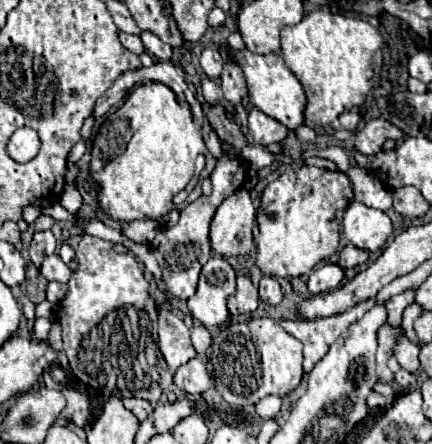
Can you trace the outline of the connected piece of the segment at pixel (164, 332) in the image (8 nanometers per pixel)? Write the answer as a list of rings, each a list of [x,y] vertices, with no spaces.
[[[174,314],[158,316],[158,346],[170,372],[176,372],[182,364],[196,356],[188,326]]]

